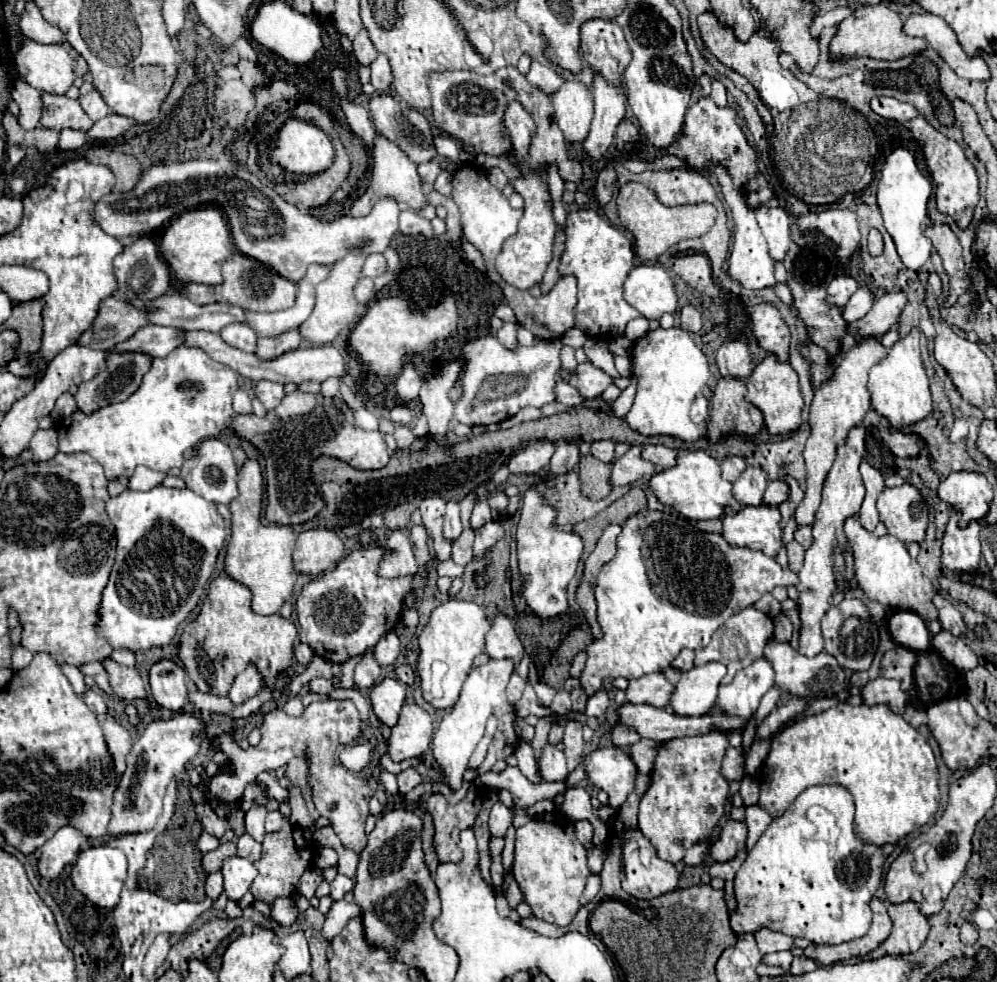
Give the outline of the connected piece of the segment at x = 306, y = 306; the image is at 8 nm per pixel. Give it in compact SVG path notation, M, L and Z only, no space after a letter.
M310 267L306 277L298 281L298 293L296 303L290 309L278 311L278 313L252 313L246 311L246 323L258 337L280 337L286 331L298 329L300 323L304 323L314 307L314 287L326 279L330 267Z

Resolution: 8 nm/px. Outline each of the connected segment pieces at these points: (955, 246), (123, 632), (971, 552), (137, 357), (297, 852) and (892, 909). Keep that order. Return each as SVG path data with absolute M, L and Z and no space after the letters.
M930 225L924 229L924 235L932 241L932 245L938 251L938 255L942 257L944 269L948 273L950 291L948 291L948 299L944 301L944 305L950 307L970 287L970 279L964 271L962 247L960 247L956 235L950 231L948 225Z
M156 485L154 489L144 491L144 493L142 491L126 489L124 493L120 493L118 497L112 497L106 503L106 513L108 513L108 517L110 517L114 529L116 529L118 545L116 545L116 561L114 561L108 585L102 591L102 601L100 601L100 609L98 609L98 621L96 621L96 631L110 643L112 649L128 649L132 653L138 653L138 651L148 651L152 647L164 647L164 645L172 643L172 639L178 633L178 627L190 617L190 613L196 609L196 605L200 603L200 599L204 595L204 589L206 589L208 579L212 577L212 571L214 571L214 565L216 565L216 557L218 557L218 553L220 553L220 549L224 547L224 541L226 541L224 519L218 513L218 509L216 509L216 505L212 501L206 501L204 497L200 497L194 491L190 491L188 487L186 489L170 489L170 487L164 487L164 485Z
M956 511L950 513L950 521L946 525L944 537L942 537L942 567L958 573L974 573L978 569L980 561L980 525L974 521L966 529L958 527L960 515Z
M142 353L110 355L108 357L108 365L106 365L104 371L100 371L94 379L84 381L84 383L78 385L78 393L74 395L76 403L78 403L78 409L84 411L84 413L92 413L98 407L106 407L106 405L112 405L112 403L126 401L140 387L142 377L150 369L150 363L152 363L152 359L148 355L142 355Z
M284 819L280 831L266 833L266 839L262 841L262 845L264 845L262 857L260 857L260 861L254 863L256 869L260 871L260 875L254 879L250 891L252 891L252 895L254 895L256 901L264 901L264 903L272 905L272 901L276 897L296 893L298 879L310 867L312 855L310 855L310 851L306 851L308 843L306 843L306 839L302 835L302 829L296 827L296 825L292 825L288 819Z
M908 901L908 903L898 903L898 905L888 905L888 915L892 919L892 931L888 939L868 953L866 959L880 959L884 955L908 955L914 953L922 947L922 943L928 937L930 925L928 919L920 913L918 905Z

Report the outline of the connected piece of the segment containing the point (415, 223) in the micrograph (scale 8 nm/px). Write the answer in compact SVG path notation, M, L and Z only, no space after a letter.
M402 209L398 229L400 229L400 233L404 233L404 235L424 235L424 237L428 237L428 239L434 237L430 221L424 219L424 217L420 217L416 211L410 211L410 209Z

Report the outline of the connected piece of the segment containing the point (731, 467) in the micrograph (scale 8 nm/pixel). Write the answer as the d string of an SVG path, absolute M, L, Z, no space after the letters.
M726 457L724 461L720 461L722 467L722 477L730 483L734 483L746 469L746 461L744 457Z

